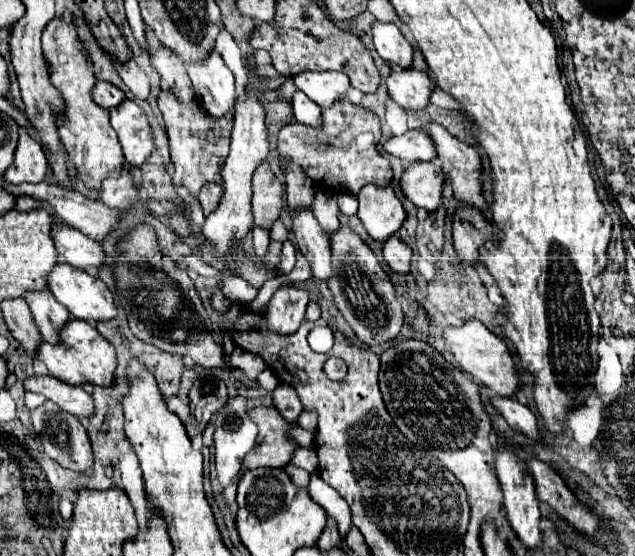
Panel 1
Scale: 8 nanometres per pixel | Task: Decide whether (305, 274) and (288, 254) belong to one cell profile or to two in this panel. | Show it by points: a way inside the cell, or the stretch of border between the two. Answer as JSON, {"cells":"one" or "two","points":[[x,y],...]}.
{"cells":"two","points":[[288,274],[295,267],[297,261],[296,255],[299,252]]}

